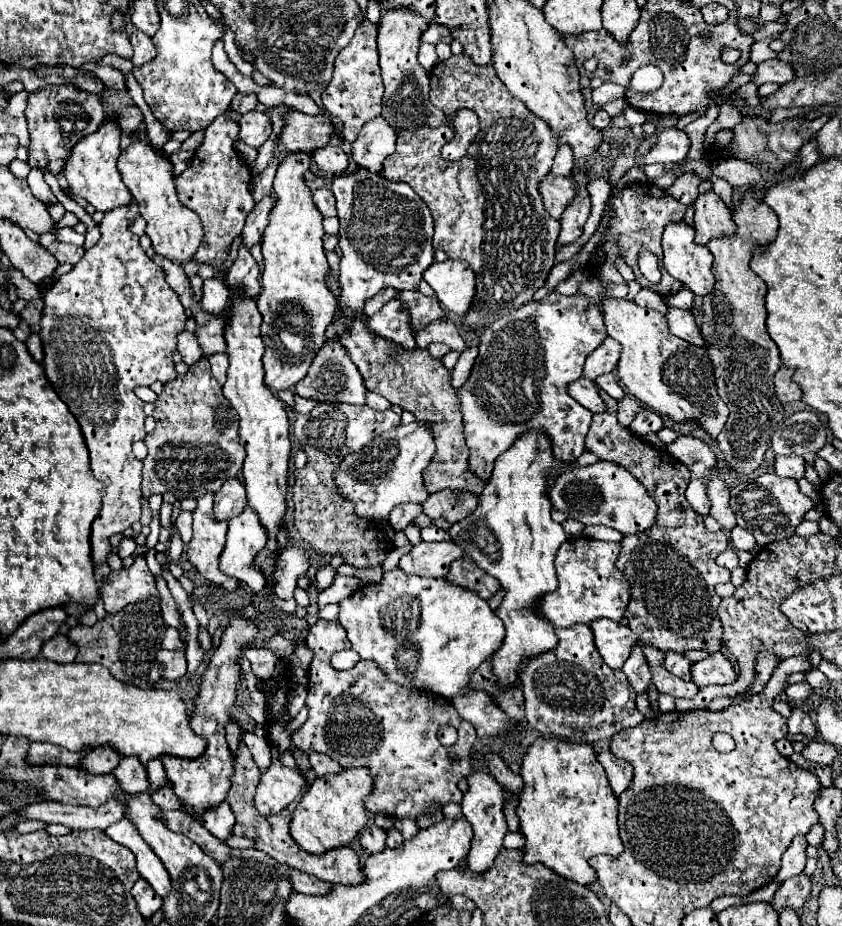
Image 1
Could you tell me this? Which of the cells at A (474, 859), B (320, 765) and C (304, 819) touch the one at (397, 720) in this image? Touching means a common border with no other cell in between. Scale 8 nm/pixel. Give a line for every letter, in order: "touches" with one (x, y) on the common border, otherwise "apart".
A: touches (471, 764)
B: touches (330, 758)
C: touches (372, 782)

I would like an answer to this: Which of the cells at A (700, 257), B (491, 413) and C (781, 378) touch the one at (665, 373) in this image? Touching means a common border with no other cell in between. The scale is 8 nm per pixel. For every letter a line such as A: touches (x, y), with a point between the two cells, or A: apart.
A: apart
B: touches (603, 320)
C: apart

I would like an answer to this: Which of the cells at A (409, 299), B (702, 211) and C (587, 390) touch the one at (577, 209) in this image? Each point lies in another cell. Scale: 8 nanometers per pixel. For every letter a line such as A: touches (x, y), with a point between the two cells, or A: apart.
A: apart
B: apart
C: apart

